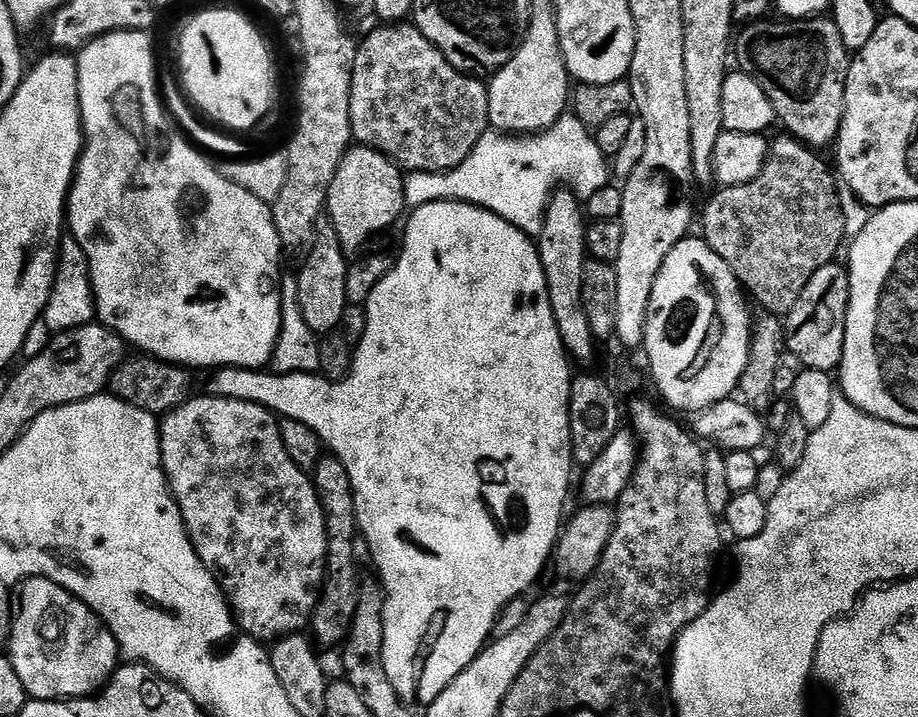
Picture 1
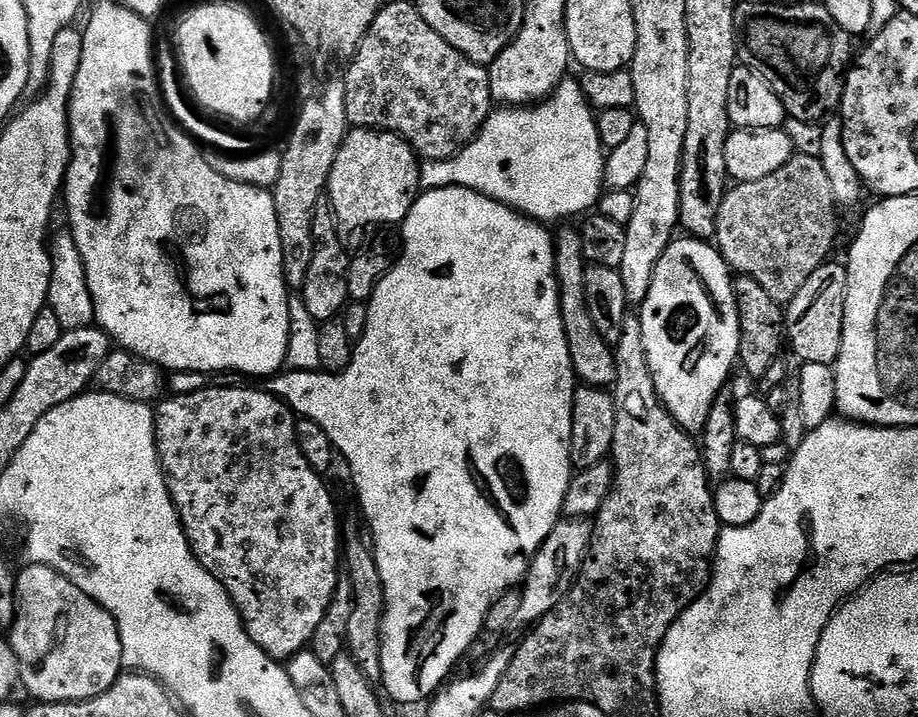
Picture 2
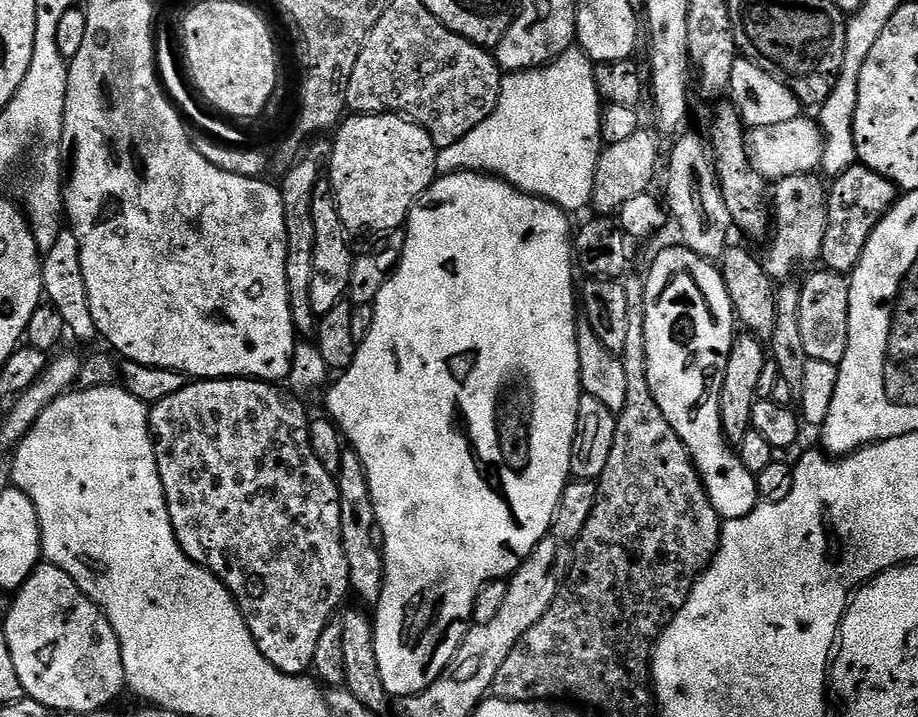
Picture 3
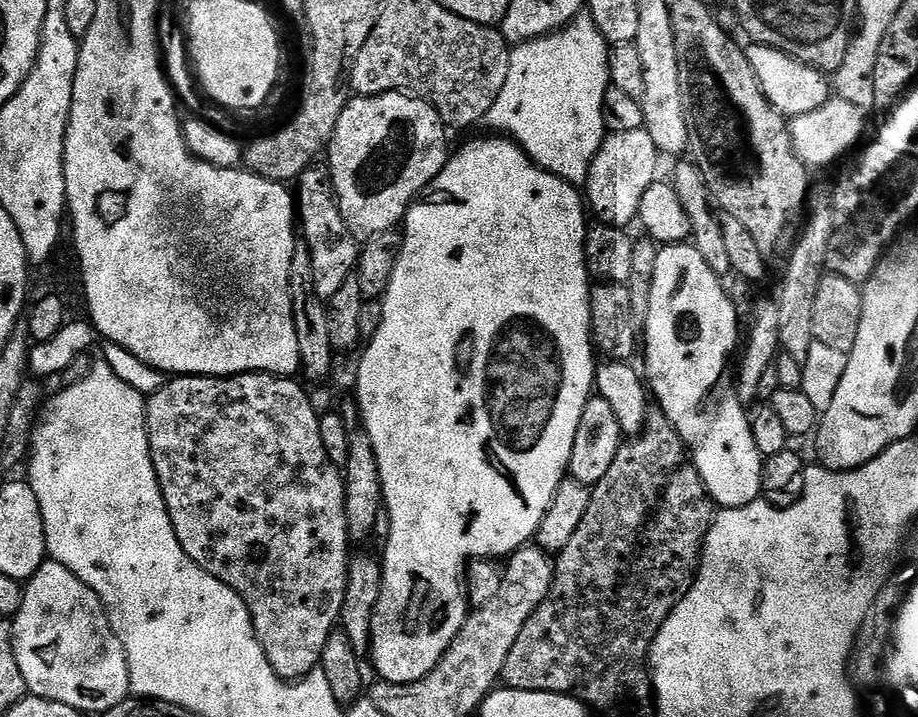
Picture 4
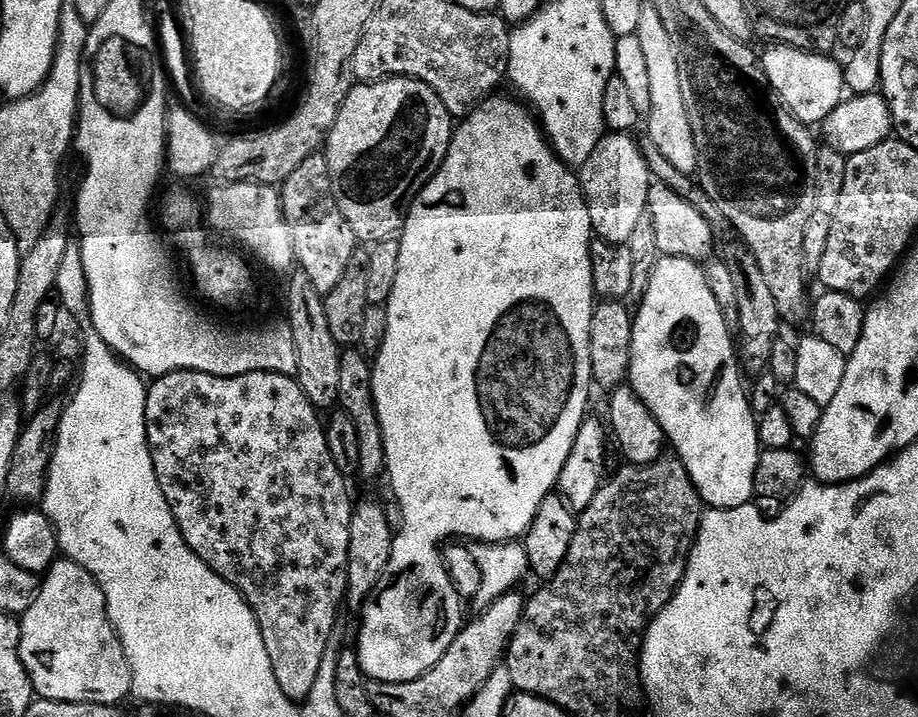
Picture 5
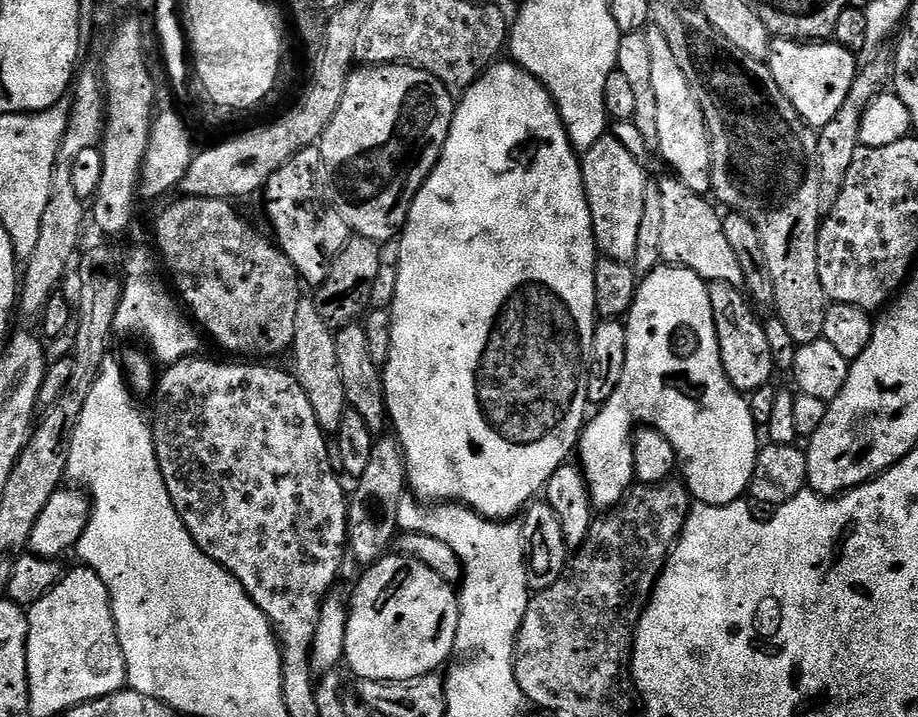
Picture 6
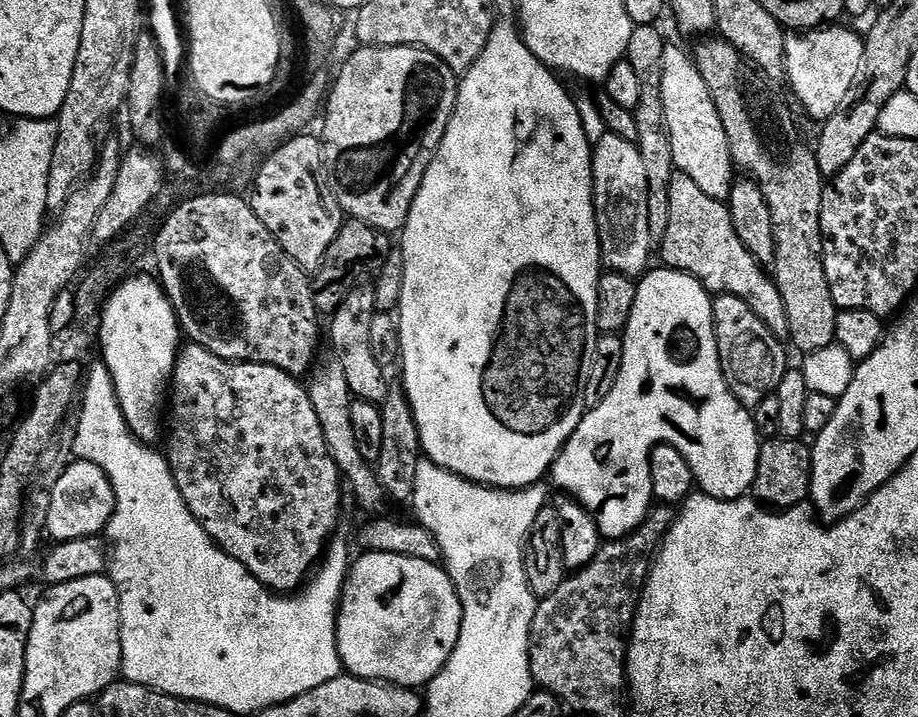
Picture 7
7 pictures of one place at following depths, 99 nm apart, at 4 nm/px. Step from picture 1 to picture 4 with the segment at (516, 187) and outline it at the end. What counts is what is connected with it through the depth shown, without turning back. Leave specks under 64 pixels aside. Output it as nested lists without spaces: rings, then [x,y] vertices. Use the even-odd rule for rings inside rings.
[[[581,14],[567,28],[542,40],[532,40],[511,49],[508,58],[506,86],[498,102],[490,106],[483,127],[497,128],[497,133],[511,138],[537,167],[552,173],[565,183],[580,186],[588,179],[592,160],[605,138],[604,96],[608,93],[608,53],[610,45],[596,29],[591,15]]]

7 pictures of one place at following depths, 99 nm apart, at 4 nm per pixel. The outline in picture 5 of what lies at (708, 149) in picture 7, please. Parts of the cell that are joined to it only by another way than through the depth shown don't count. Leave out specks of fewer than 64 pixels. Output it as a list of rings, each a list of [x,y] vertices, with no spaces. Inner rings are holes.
[[[650,2],[645,3],[635,35],[642,46],[650,74],[650,114],[646,117],[647,139],[652,140],[654,146],[658,146],[658,150],[662,150],[662,158],[666,158],[666,162],[671,162],[677,170],[682,170],[682,174],[692,176],[698,166],[698,150],[694,146],[694,130],[690,130],[690,118],[686,118],[682,86],[678,86],[678,58],[674,58],[674,45],[670,42],[670,34],[666,34],[666,26],[662,26],[662,18],[658,18],[658,10],[654,10]]]

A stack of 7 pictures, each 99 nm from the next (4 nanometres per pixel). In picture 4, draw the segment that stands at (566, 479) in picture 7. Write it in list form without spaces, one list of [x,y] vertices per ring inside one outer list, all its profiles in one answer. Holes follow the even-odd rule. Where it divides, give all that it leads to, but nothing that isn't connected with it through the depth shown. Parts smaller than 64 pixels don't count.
[[[691,243],[670,244],[660,248],[658,254],[658,262],[654,262],[654,278],[652,279],[652,289],[650,290],[650,310],[646,322],[642,326],[642,356],[644,352],[644,364],[648,367],[648,376],[646,372],[646,384],[650,389],[651,395],[654,397],[655,403],[664,412],[664,417],[676,427],[676,433],[683,440],[685,449],[690,453],[691,463],[694,465],[695,471],[700,473],[700,481],[704,484],[713,505],[725,508],[744,508],[747,504],[757,503],[762,496],[762,485],[764,482],[764,460],[760,455],[758,446],[752,437],[752,426],[750,416],[745,405],[739,400],[730,398],[730,392],[724,388],[716,388],[720,384],[720,379],[724,376],[724,371],[729,371],[730,360],[728,364],[728,355],[735,353],[738,348],[738,308],[734,303],[728,301],[728,296],[724,293],[721,277],[716,276],[710,270],[710,266],[706,266],[706,262],[702,258],[702,254],[698,254],[698,250]]]

